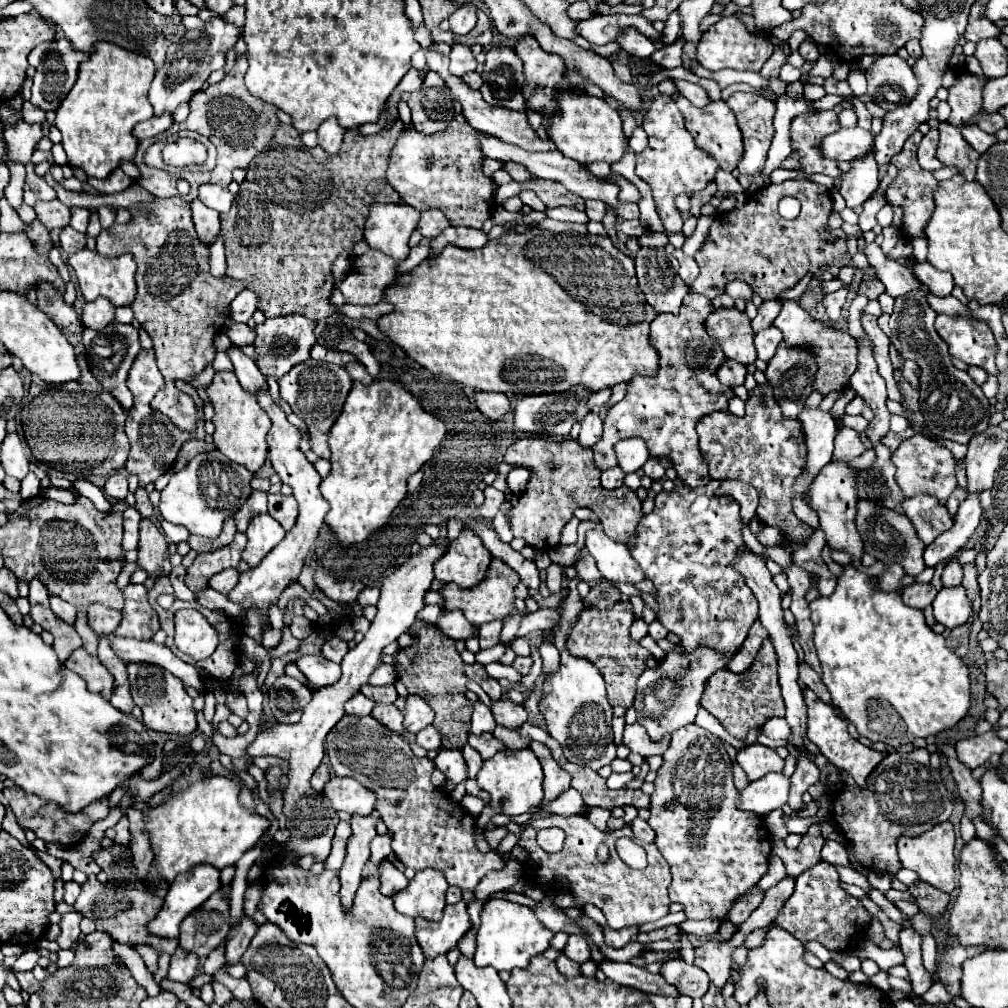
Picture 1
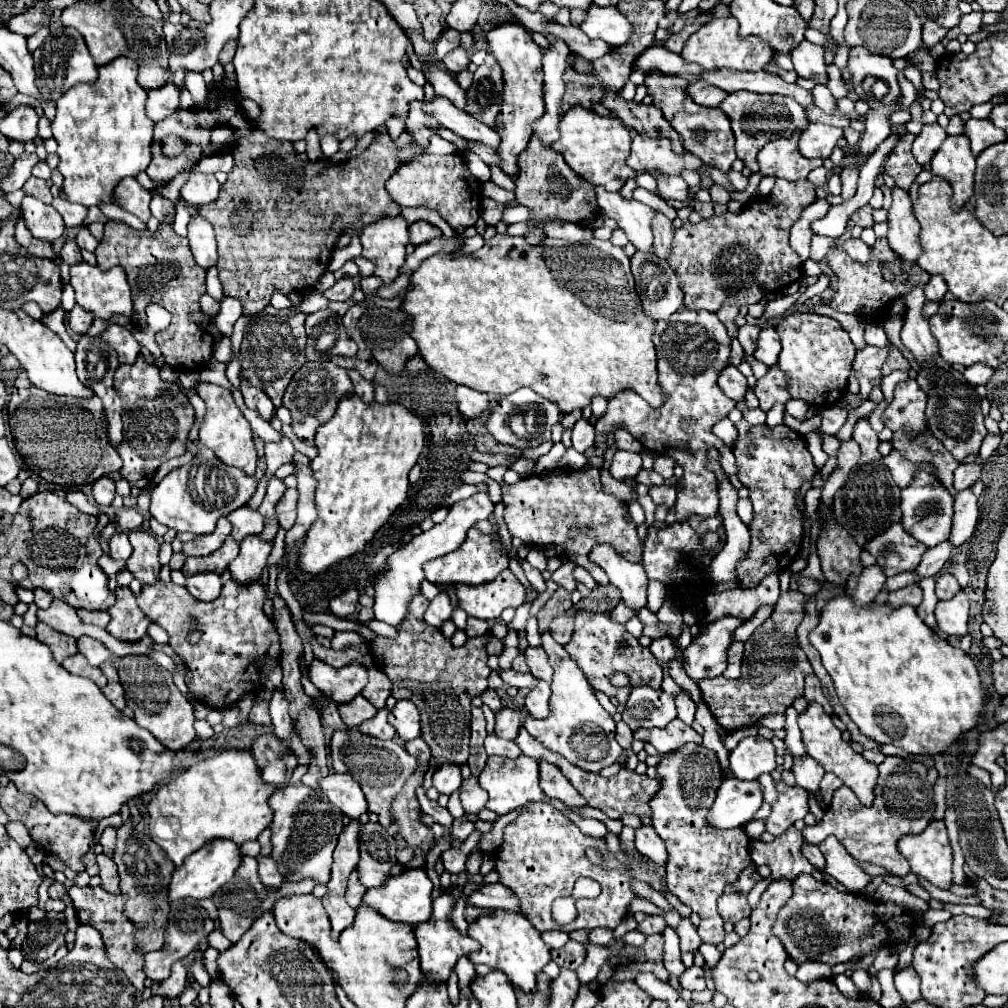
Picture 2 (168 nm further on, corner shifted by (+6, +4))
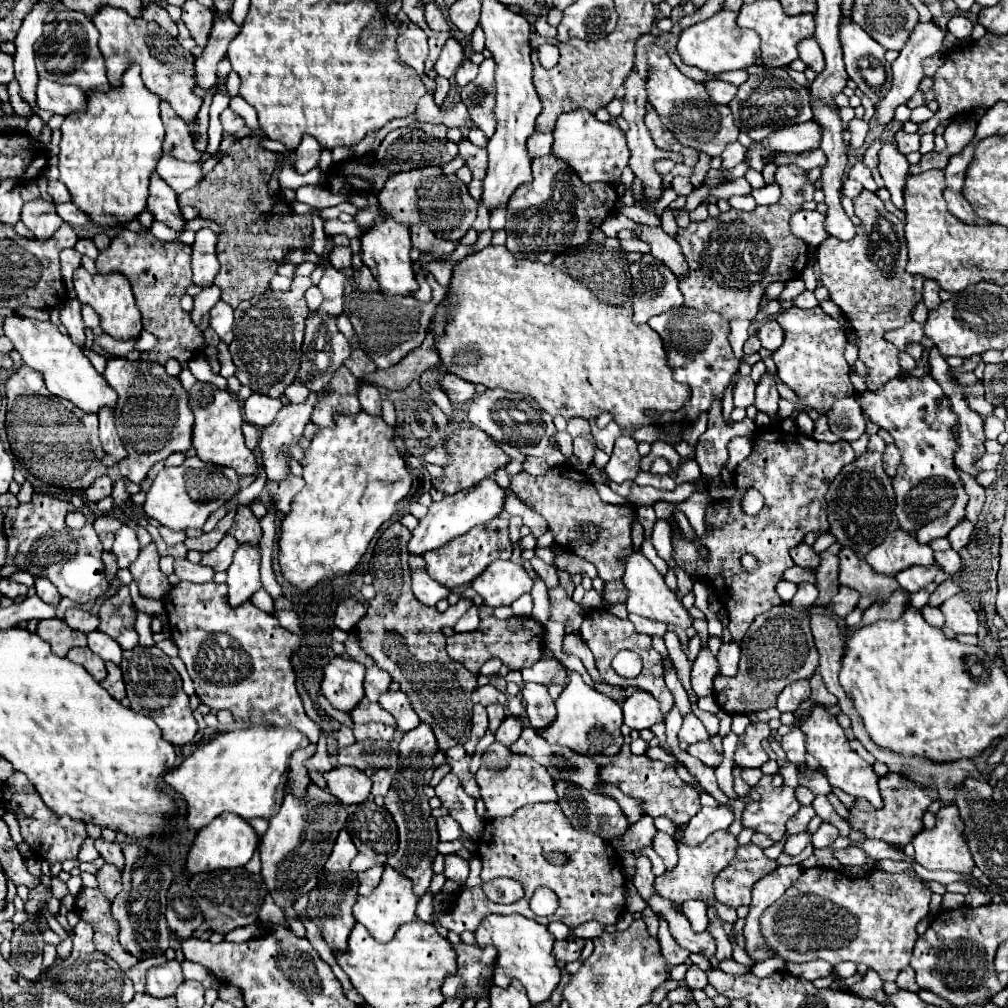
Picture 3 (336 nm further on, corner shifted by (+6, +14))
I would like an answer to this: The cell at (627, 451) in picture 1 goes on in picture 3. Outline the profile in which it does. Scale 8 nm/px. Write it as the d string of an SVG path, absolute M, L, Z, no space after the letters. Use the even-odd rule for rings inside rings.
M622 434L616 444L614 452L610 456L610 462L606 464L606 476L608 480L622 484L622 482L632 482L640 470L640 454L638 454L638 444L634 442L632 436Z

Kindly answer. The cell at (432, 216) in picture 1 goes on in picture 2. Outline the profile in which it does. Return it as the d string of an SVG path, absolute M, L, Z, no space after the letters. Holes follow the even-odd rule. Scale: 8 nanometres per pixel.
M418 220L418 222L410 224L410 242L412 242L414 246L424 244L424 242L428 242L430 238L436 238L436 236L442 236L440 228L436 228L434 224L430 224L430 222L426 222L426 220Z

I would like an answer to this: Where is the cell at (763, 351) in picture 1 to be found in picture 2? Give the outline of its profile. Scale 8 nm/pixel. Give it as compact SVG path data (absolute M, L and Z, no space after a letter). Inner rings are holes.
M762 328L758 342L756 342L756 360L764 362L766 366L772 366L778 362L778 354L780 354L780 338L778 332L774 328Z

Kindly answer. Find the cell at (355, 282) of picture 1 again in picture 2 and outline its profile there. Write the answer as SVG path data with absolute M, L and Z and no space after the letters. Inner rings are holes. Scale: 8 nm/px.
M342 278L342 280L338 280L332 288L328 288L328 290L324 290L324 296L328 298L328 300L348 300L352 294L354 294L354 288L356 288L356 284L354 284L354 278Z

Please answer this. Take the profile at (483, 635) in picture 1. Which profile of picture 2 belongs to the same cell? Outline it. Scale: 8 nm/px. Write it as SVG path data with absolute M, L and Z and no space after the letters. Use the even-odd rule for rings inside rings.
M468 618L468 624L466 624L466 634L468 638L476 638L476 636L482 636L484 632L488 632L490 626L486 620L476 620L476 618Z

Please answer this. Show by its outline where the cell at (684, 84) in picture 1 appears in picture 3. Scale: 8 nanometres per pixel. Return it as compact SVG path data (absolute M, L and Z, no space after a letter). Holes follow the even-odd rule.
M718 78L708 80L704 86L706 86L710 98L714 102L718 102L718 104L730 104L730 100L736 96L736 90L738 90L734 84L724 82L724 80L718 80Z

